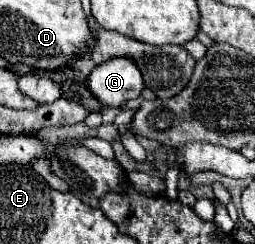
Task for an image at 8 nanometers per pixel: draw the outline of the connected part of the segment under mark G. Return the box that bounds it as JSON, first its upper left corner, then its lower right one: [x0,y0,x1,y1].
[89,58,143,106]

